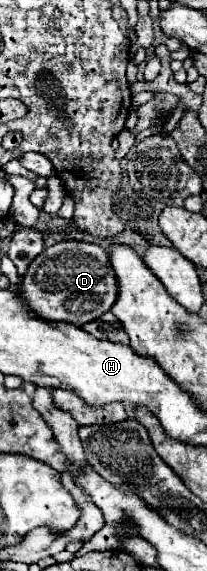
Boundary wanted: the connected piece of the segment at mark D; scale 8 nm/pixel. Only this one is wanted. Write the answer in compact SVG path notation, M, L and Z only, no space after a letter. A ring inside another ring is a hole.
M66 240L52 248L46 248L38 258L34 258L16 286L18 294L26 298L24 302L40 318L50 322L70 322L74 326L84 326L94 318L100 318L114 304L118 286L114 282L114 270L110 270L110 260L104 248L98 244Z

